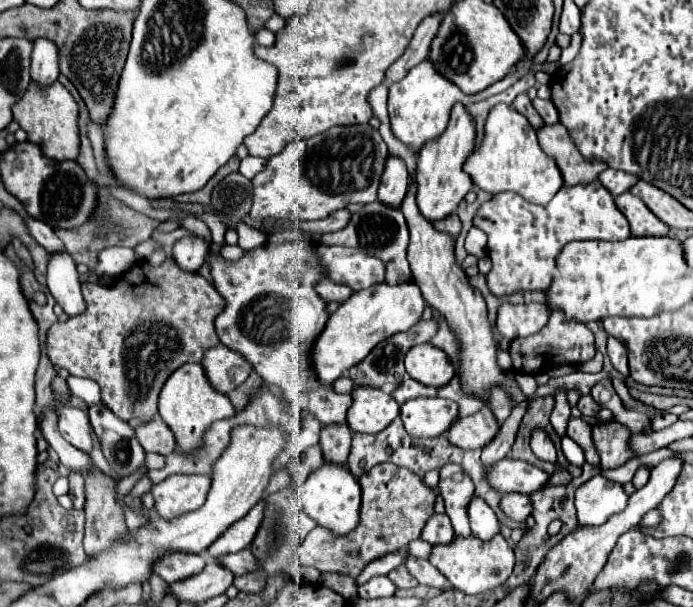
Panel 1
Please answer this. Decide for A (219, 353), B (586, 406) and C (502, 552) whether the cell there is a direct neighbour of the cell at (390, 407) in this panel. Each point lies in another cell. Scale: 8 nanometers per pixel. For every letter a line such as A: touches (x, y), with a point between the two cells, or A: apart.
A: apart
B: apart
C: apart

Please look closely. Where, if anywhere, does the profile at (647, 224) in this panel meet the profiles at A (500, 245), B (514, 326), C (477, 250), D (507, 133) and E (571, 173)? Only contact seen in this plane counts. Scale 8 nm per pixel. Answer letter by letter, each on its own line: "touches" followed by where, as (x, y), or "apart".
A: touches (624, 215)
B: apart
C: apart
D: apart
E: apart

